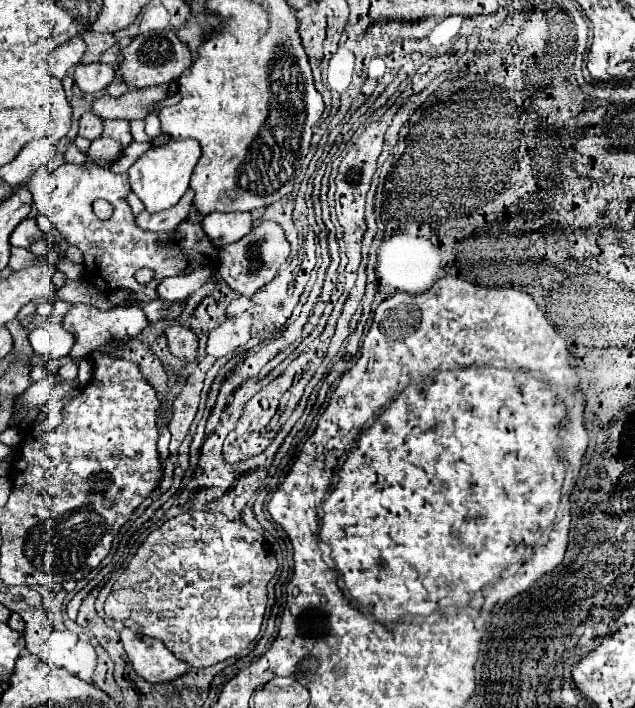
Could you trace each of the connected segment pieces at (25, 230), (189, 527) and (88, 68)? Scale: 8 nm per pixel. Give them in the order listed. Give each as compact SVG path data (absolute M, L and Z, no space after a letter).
M26 217L26 219L20 221L20 223L16 225L16 229L12 231L10 243L12 243L14 247L30 247L30 245L34 245L38 239L42 239L42 237L44 237L44 233L42 233L42 229L38 227L36 219Z
M194 511L194 513L180 513L176 515L174 519L168 519L164 525L160 525L158 529L154 529L146 541L140 545L140 549L136 551L136 555L132 557L130 565L126 567L126 571L118 577L118 581L114 583L106 603L104 603L104 611L106 611L106 617L110 617L112 621L120 621L124 627L132 629L134 633L140 633L144 637L154 637L154 639L160 639L166 649L170 649L176 657L180 657L180 661L188 663L190 667L194 669L204 669L204 667L210 667L210 665L216 665L220 661L226 661L234 655L238 655L244 645L248 647L256 635L260 633L260 625L262 625L262 619L264 619L264 611L266 611L266 585L268 581L274 577L278 569L278 563L276 563L276 557L268 545L268 541L262 537L262 533L246 527L244 523L236 523L236 521L230 521L226 519L222 513L206 513L206 511Z
M90 63L90 65L76 65L72 73L74 83L84 93L96 93L104 89L114 79L114 67L104 63Z

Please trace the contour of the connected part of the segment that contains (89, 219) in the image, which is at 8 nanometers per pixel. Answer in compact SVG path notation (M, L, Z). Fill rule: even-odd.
M64 163L58 169L50 171L38 185L36 191L32 191L30 181L30 193L34 199L36 209L46 215L60 235L70 245L76 245L84 253L84 265L86 265L86 281L100 293L108 295L108 291L130 291L128 303L134 301L154 301L158 297L158 285L174 275L186 275L192 271L198 271L202 267L218 269L218 249L208 241L208 235L202 229L202 223L192 223L190 219L184 219L180 227L172 233L146 233L146 229L140 229L136 225L136 217L130 211L124 193L130 193L128 175L112 173L98 169L98 165L84 163L84 165L72 165ZM96 199L106 199L112 203L114 213L108 221L100 221L92 213L92 203ZM150 267L156 271L156 277L148 285L140 285L134 279L136 269Z

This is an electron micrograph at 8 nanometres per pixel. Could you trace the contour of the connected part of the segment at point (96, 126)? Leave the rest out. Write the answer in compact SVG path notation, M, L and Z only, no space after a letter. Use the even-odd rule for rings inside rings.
M84 113L82 119L80 119L80 137L84 139L90 139L94 141L96 137L100 137L100 133L104 131L104 125L102 125L102 119L96 117L94 113Z

